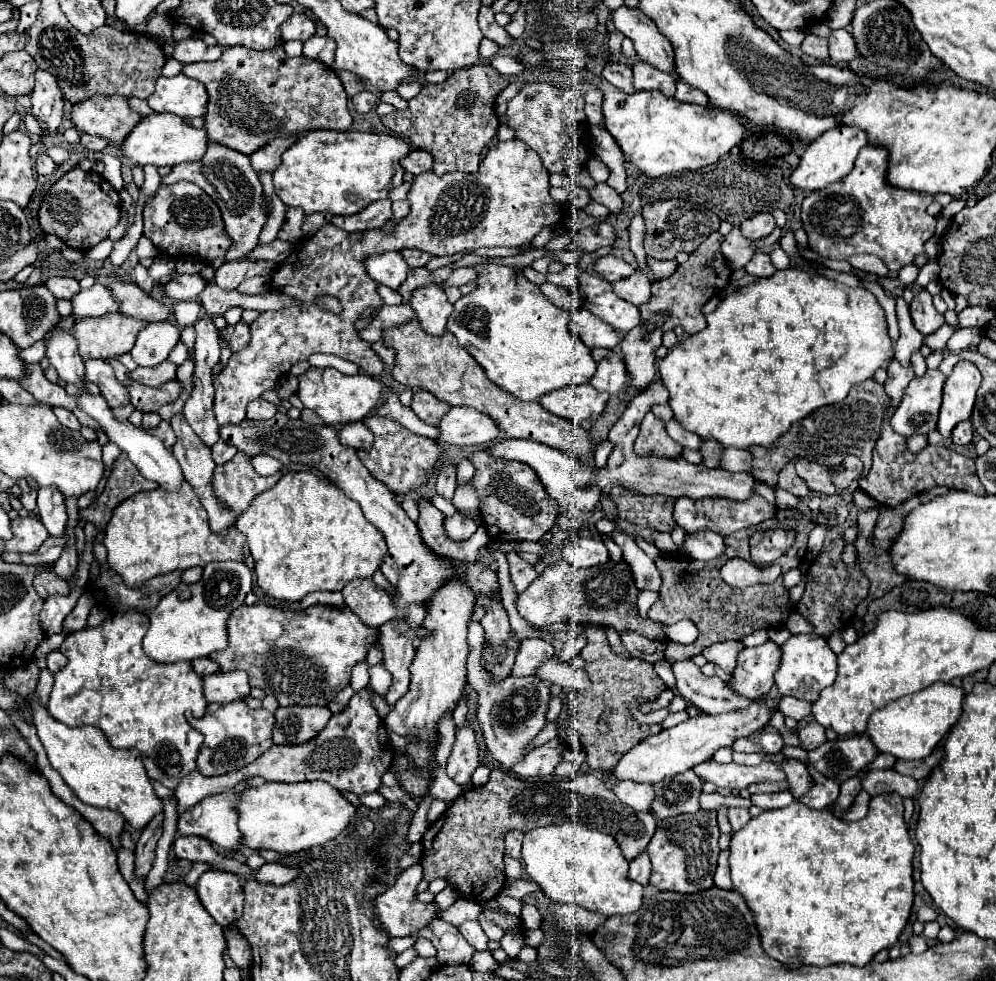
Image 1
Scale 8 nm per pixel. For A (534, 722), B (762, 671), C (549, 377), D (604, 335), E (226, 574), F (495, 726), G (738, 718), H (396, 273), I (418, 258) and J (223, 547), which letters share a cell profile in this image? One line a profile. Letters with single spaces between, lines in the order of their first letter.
A F
B
C
D
E
G
H
I
J

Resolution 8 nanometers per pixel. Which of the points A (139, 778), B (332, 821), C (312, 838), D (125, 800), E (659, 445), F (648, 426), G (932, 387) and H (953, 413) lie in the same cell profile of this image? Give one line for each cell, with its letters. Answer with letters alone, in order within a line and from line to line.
A D
B C
E F
G
H

